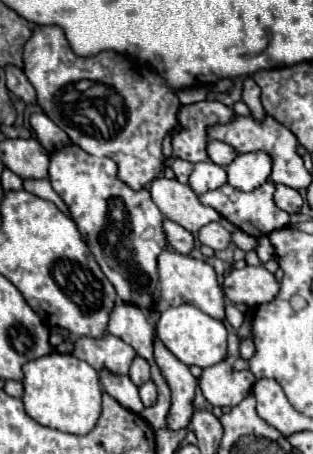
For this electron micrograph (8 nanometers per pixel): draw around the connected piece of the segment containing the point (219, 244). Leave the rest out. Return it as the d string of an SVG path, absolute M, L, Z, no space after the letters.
M210 222L210 224L206 224L206 226L200 230L198 240L200 240L202 244L210 246L212 250L224 250L224 248L230 244L228 236L230 236L230 232L228 232L220 222Z

